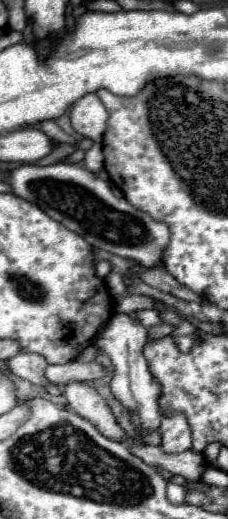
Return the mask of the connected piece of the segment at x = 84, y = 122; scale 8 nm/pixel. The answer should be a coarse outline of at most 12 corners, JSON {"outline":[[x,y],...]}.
{"outline":[[95,93],[71,107],[71,125],[101,143],[109,113]]}

